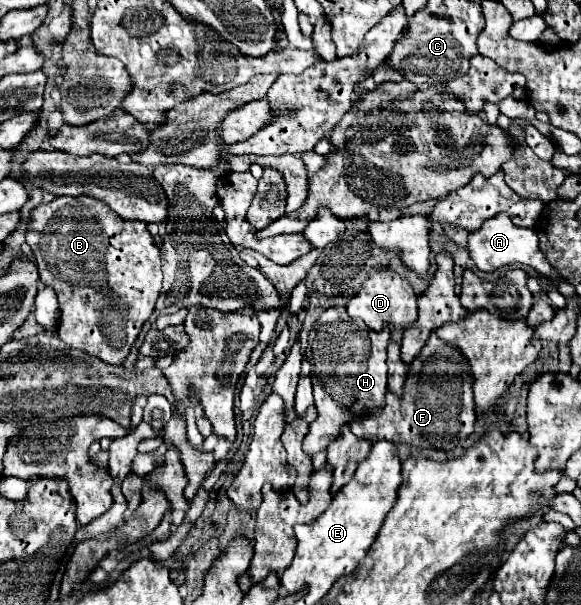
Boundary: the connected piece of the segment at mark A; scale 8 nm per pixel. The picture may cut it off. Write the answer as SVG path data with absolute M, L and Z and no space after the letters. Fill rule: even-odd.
M495 215L493 219L485 221L479 231L469 235L467 249L469 249L471 259L475 261L475 267L483 273L493 273L495 269L509 265L509 263L523 263L523 265L533 267L537 273L541 273L549 279L557 279L557 269L545 259L545 255L539 249L535 229L515 227L507 215Z

